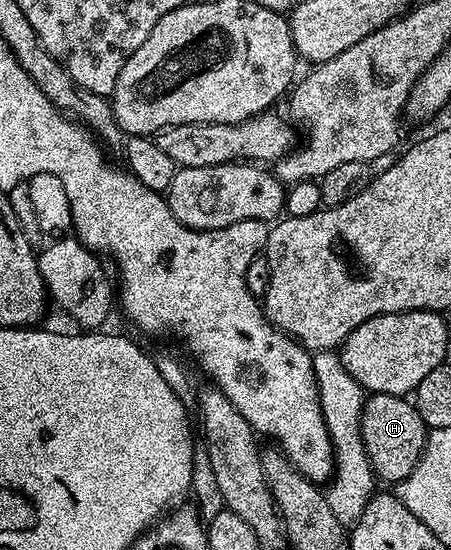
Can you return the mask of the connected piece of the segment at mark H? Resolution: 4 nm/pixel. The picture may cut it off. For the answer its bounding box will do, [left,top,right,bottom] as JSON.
[361,392,428,486]

